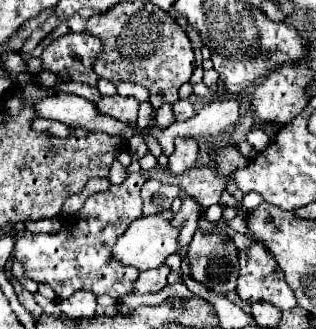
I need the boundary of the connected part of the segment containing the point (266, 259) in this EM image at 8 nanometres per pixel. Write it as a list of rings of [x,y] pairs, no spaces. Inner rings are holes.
[[[252,241],[252,247],[238,253],[240,259],[240,277],[238,277],[238,295],[246,303],[266,301],[282,311],[296,307],[294,293],[284,281],[282,269],[276,265],[274,257],[266,251],[264,245]]]

